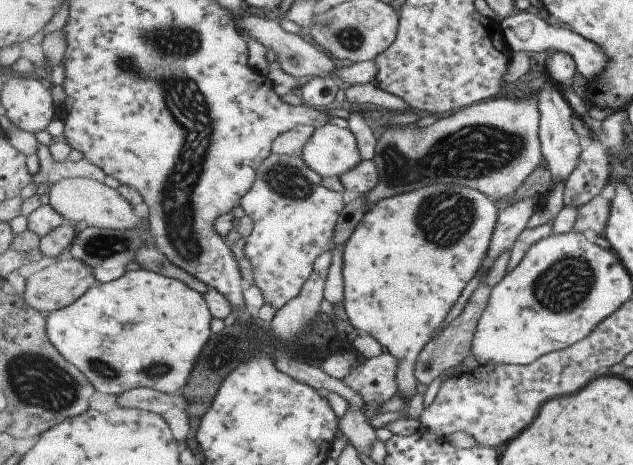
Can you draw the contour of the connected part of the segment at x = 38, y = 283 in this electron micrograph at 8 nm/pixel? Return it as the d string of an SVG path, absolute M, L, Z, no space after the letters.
M66 255L55 260L50 266L27 275L24 297L26 303L32 308L36 308L40 312L50 313L74 304L96 284L98 284L98 278L90 264Z

